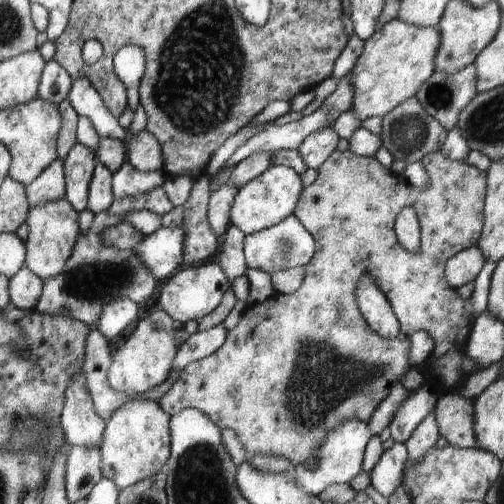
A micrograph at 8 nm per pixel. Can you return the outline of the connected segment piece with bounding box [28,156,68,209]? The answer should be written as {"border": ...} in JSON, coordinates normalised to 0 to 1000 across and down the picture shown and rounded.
{"border":[[[117,313],[56,371],[62,413],[131,391],[133,343],[129,319]]]}

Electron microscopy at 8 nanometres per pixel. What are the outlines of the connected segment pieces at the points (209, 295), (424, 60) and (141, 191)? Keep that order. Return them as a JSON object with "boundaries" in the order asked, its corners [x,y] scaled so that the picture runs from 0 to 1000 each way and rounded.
{"boundaries":[[[[413,520],[413,524],[397,524],[393,532],[367,528],[349,550],[337,554],[321,571],[321,583],[315,593],[317,613],[333,619],[345,633],[365,645],[377,637],[393,641],[437,605],[440,589],[452,571],[452,548],[433,524]]],[[[792,38],[750,58],[724,83],[718,109],[696,147],[704,177],[698,218],[716,242],[732,232],[762,232],[798,202],[823,192],[837,167],[863,143],[863,117],[875,69],[867,54],[829,54]]],[[[252,317],[246,331],[228,345],[224,359],[228,397],[306,383],[312,375],[327,371],[335,353],[337,349],[327,337],[290,343]]]]}

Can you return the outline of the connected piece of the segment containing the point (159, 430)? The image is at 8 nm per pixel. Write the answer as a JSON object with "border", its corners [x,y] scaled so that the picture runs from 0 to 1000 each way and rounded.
{"border":[[[268,794],[238,810],[214,835],[214,855],[202,881],[204,940],[226,952],[246,974],[286,952],[331,937],[343,909],[341,825],[317,798]]]}

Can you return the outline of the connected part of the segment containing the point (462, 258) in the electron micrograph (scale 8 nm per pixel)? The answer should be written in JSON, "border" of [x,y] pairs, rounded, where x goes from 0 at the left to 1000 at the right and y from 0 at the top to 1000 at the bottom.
{"border":[[[935,490],[897,508],[883,526],[883,556],[907,583],[925,591],[940,581],[944,562],[940,556],[956,538],[960,524],[956,500],[946,490]]]}

